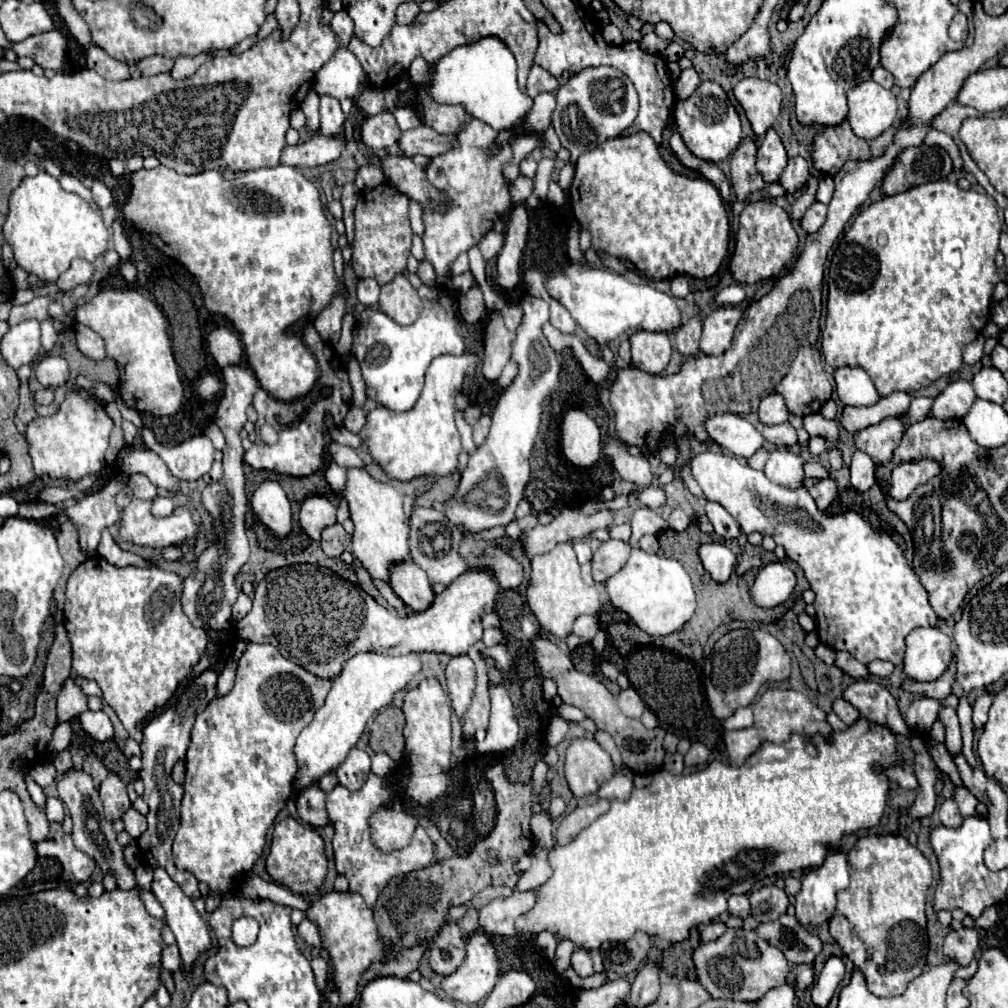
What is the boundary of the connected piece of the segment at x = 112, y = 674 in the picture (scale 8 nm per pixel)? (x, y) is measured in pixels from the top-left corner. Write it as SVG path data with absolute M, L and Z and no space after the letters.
M96 555L88 557L68 579L64 625L72 643L72 673L94 679L100 685L104 701L114 709L136 741L140 739L136 725L174 695L178 683L206 651L206 631L192 627L180 607L180 595L182 579L176 573L142 567L114 567Z

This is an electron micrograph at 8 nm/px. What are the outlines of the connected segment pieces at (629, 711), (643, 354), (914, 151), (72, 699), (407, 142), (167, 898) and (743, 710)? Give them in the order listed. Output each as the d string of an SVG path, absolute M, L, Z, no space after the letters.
M632 687L626 689L626 691L620 691L620 695L618 695L618 705L620 705L622 713L628 715L628 717L632 717L632 719L640 719L640 715L642 715L644 709L646 709L644 701L640 699L640 695L638 695Z
M636 331L630 335L632 345L632 363L652 375L658 375L666 369L670 361L672 343L666 333L652 331Z
M918 145L900 153L894 167L884 177L882 193L896 195L908 191L910 187L946 179L952 173L952 159L942 147Z
M66 679L60 695L58 695L58 723L72 721L80 713L86 711L86 695L74 685L72 679Z
M426 125L404 131L400 137L400 149L406 157L414 157L418 153L428 157L438 157L442 153L448 153L454 143L456 143L456 137L440 135Z
M156 869L156 871L154 871L152 893L156 895L156 899L162 903L164 911L166 911L164 921L166 921L166 925L172 929L172 933L174 933L174 937L176 937L176 945L178 945L180 955L182 955L182 967L184 967L184 971L190 971L190 969L196 965L198 957L212 947L210 931L208 931L206 923L202 921L202 917L198 915L198 911L194 909L192 899L170 879L170 875L168 875L164 869Z
M738 707L730 717L722 721L722 727L726 731L738 731L752 725L752 709L750 707Z

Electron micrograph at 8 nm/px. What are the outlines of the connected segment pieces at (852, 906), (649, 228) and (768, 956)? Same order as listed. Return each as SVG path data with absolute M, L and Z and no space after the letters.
M870 835L858 839L848 853L848 869L850 885L838 893L830 935L866 975L868 989L874 995L900 995L926 965L928 933L924 905L932 867L904 837Z
M644 131L634 133L634 135L620 135L620 137L608 139L604 145L596 147L594 151L584 153L576 161L576 175L574 175L574 181L572 181L572 187L570 187L570 203L572 203L572 211L574 211L574 217L576 217L578 225L580 225L580 229L590 233L592 249L596 253L606 253L606 255L612 255L612 257L618 257L620 261L632 261L640 271L644 271L646 275L650 275L654 279L672 279L676 275L690 275L690 277L696 277L696 279L706 279L706 277L712 277L722 267L722 263L724 263L724 259L728 255L728 245L730 245L732 229L730 229L726 205L724 205L718 189L710 181L706 181L706 179L690 179L690 177L676 175L662 161L662 155L658 151L658 143L648 133L644 133Z
M728 929L720 939L712 943L702 943L694 951L694 965L700 985L714 999L758 1001L772 987L782 985L788 977L788 963L780 949L768 945L756 935L756 931L746 929Z

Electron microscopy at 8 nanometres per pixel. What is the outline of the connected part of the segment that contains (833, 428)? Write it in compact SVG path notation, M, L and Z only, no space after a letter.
M812 413L804 417L804 429L808 431L808 435L818 435L818 437L826 437L826 441L836 447L838 439L840 439L840 429L836 421L828 421L824 419L820 413Z

